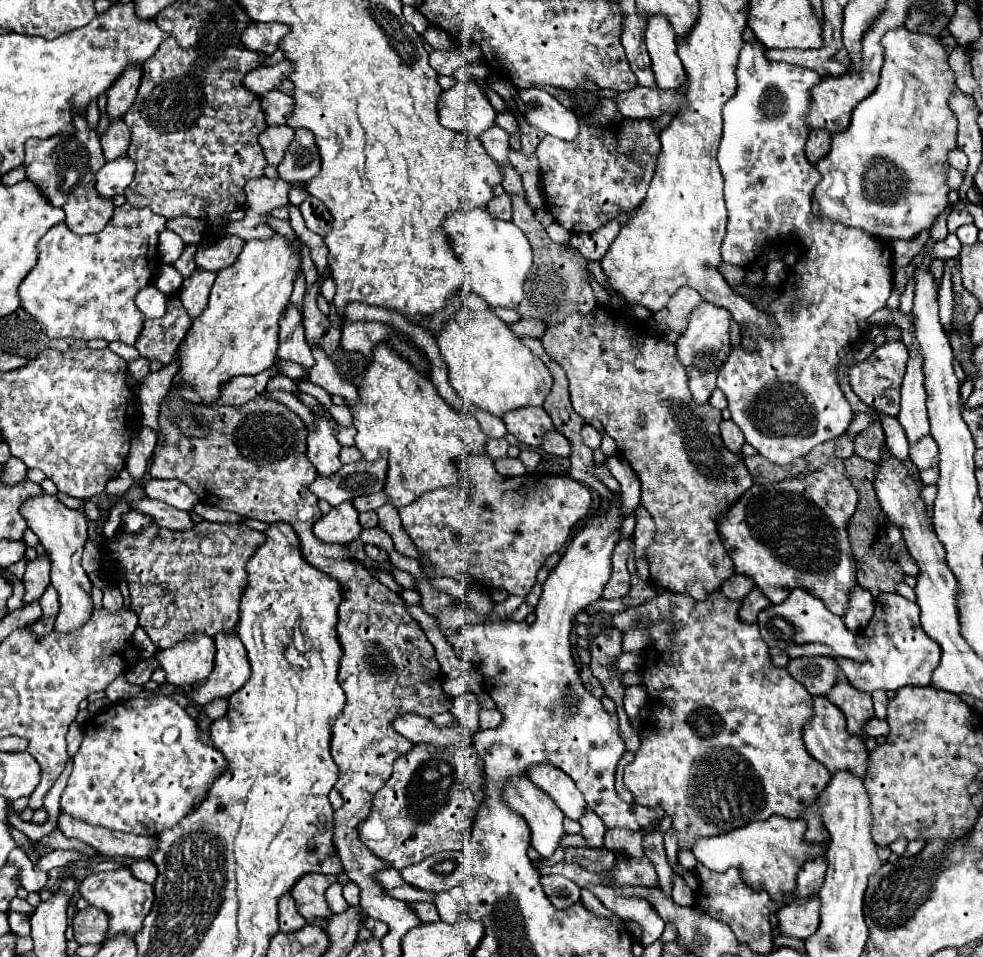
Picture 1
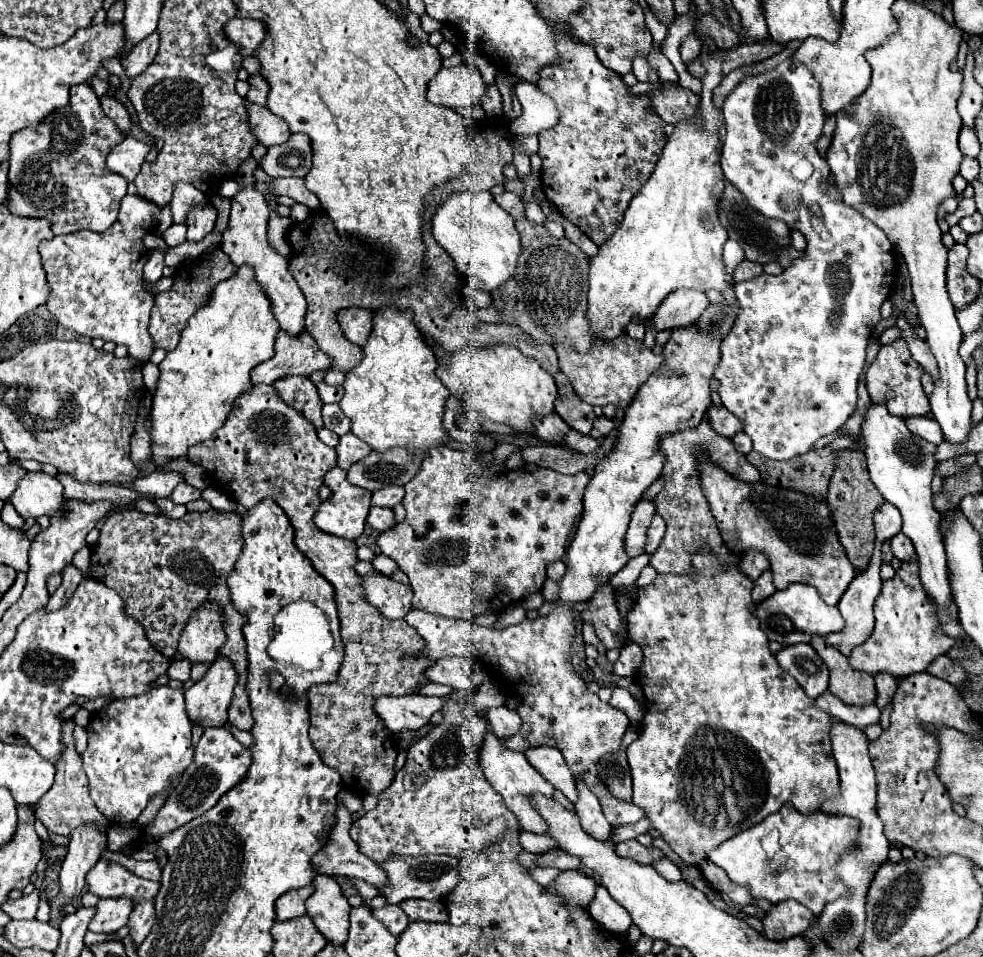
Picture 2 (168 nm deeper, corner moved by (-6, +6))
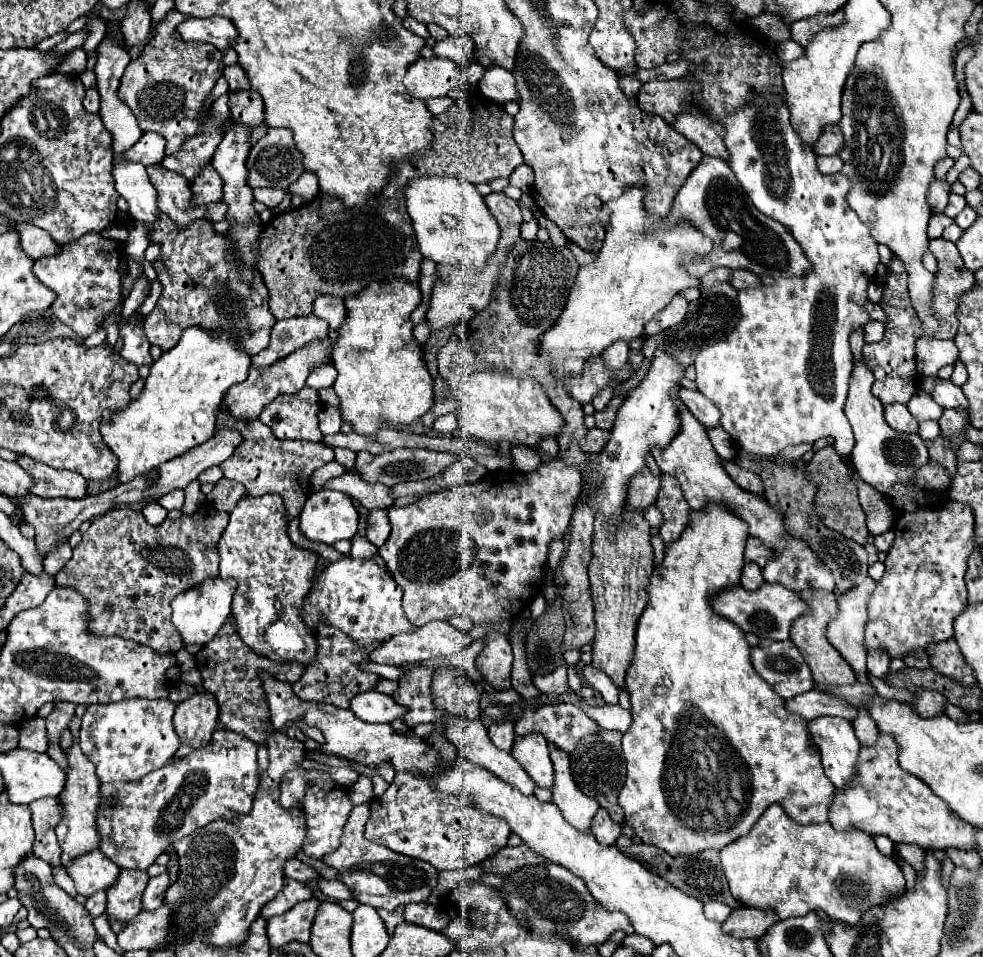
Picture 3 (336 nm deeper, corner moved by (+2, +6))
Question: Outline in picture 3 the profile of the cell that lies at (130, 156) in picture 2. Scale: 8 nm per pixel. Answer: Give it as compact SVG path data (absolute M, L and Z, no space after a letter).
M144 132L144 136L126 152L114 156L114 164L140 162L144 166L164 160L164 138L156 132Z

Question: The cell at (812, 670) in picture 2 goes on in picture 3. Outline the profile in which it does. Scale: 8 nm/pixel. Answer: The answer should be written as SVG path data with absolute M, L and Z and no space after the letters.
M760 640L760 644L752 648L752 664L756 672L786 700L814 688L812 672L792 640Z

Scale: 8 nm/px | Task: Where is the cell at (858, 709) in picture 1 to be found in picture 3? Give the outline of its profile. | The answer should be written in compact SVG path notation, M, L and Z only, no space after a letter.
M820 590L800 592L798 596L812 608L812 612L808 616L800 616L798 620L794 620L790 638L798 646L800 654L804 656L804 660L808 662L808 666L810 666L810 670L814 674L814 682L818 686L856 684L856 676L854 676L852 668L846 664L846 660L840 656L840 652L836 652L836 648L832 648L832 644L826 640L826 624L836 616L836 610L838 610L836 596L830 594L830 592L820 592Z

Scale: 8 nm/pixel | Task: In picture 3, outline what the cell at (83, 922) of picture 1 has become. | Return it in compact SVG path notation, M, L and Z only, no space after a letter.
M122 870L118 882L108 888L108 904L106 904L106 916L108 920L116 922L128 922L132 920L142 908L140 898L148 884L148 874L142 870Z

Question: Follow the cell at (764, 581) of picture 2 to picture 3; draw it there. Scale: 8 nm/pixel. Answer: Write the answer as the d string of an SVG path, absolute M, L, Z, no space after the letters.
M746 564L744 570L742 570L742 580L740 580L740 586L744 590L756 590L764 584L764 578L762 578L762 570L756 566L756 564Z

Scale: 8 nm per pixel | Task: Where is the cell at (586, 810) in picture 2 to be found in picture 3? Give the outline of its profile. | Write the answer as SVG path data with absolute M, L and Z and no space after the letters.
M550 746L550 756L556 772L556 782L552 788L556 806L576 830L590 832L592 818L598 812L600 804L596 804L596 800L592 800L590 796L584 796L584 792L576 788L576 782L570 770L570 758L566 752Z

